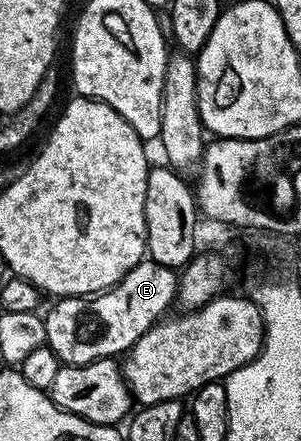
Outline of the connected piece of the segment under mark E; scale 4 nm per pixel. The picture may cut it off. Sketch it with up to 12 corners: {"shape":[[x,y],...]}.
{"shape":[[143,258],[96,295],[43,316],[64,365],[127,353],[178,299],[178,275]]}

